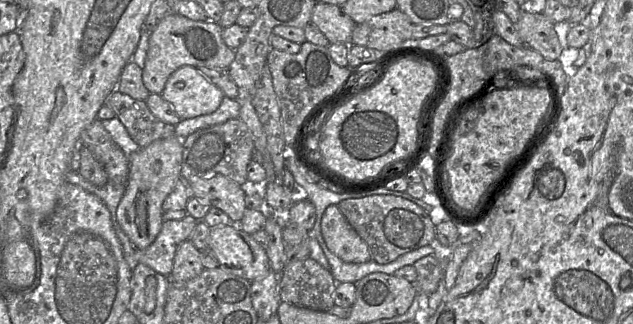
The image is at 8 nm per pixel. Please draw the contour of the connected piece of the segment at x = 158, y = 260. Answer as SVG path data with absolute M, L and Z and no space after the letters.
M187 214L180 220L163 221L161 229L145 250L136 250L137 263L144 264L169 278L178 246L189 240L198 220Z

